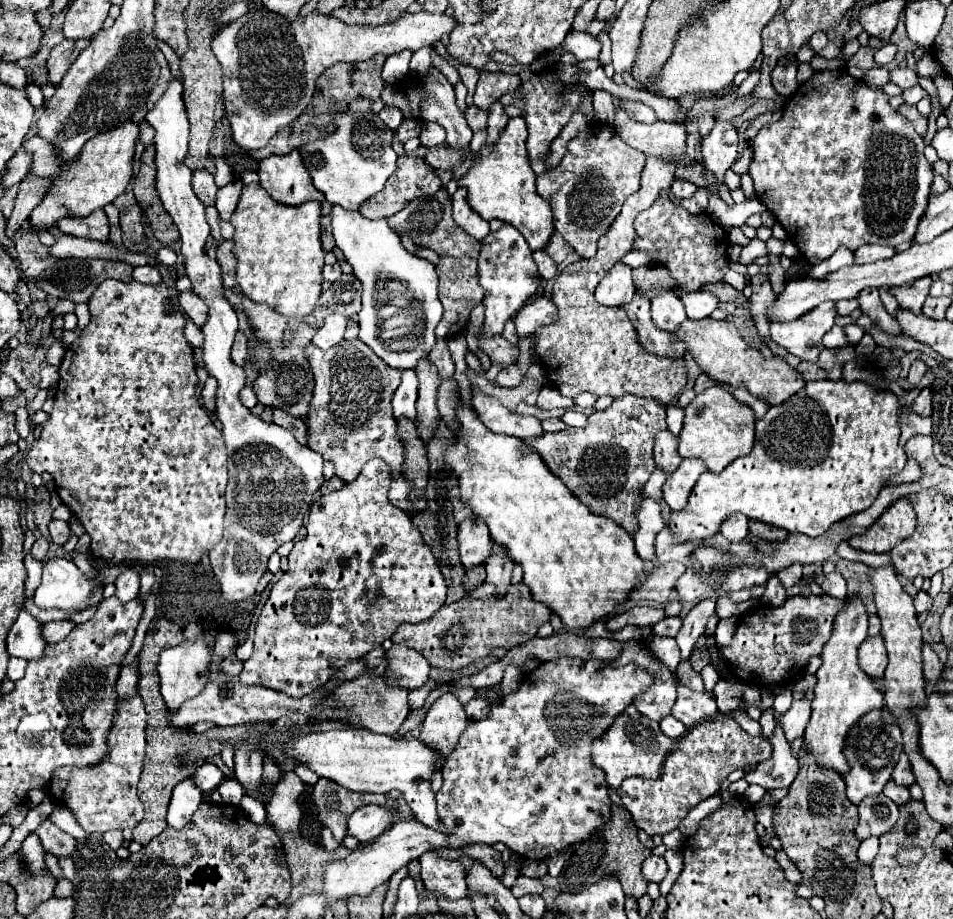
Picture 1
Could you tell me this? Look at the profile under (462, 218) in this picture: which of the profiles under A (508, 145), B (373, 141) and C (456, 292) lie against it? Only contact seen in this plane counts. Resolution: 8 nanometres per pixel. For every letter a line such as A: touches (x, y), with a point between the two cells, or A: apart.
A: touches (471, 206)
B: apart
C: touches (460, 225)

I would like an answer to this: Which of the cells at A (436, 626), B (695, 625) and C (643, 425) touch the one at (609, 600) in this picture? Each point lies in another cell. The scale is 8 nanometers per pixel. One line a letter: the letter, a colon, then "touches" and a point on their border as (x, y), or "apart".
A: touches (534, 599)
B: apart
C: touches (568, 487)

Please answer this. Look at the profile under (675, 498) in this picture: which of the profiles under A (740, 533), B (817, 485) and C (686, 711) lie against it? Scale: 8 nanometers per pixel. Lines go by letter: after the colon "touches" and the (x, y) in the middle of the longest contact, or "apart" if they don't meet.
A: apart
B: touches (690, 493)
C: apart

